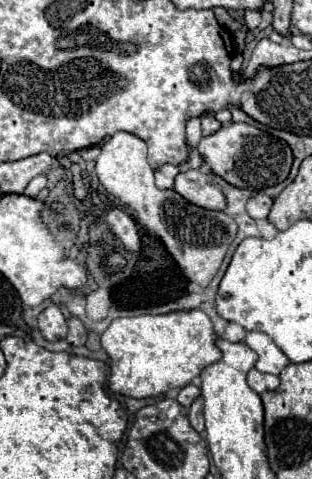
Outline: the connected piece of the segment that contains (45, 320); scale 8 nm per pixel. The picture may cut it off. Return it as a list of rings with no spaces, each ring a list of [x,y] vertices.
[[[49,304],[39,316],[39,332],[43,334],[45,340],[53,342],[53,340],[61,340],[67,336],[67,320],[61,312],[61,308],[57,304]]]

